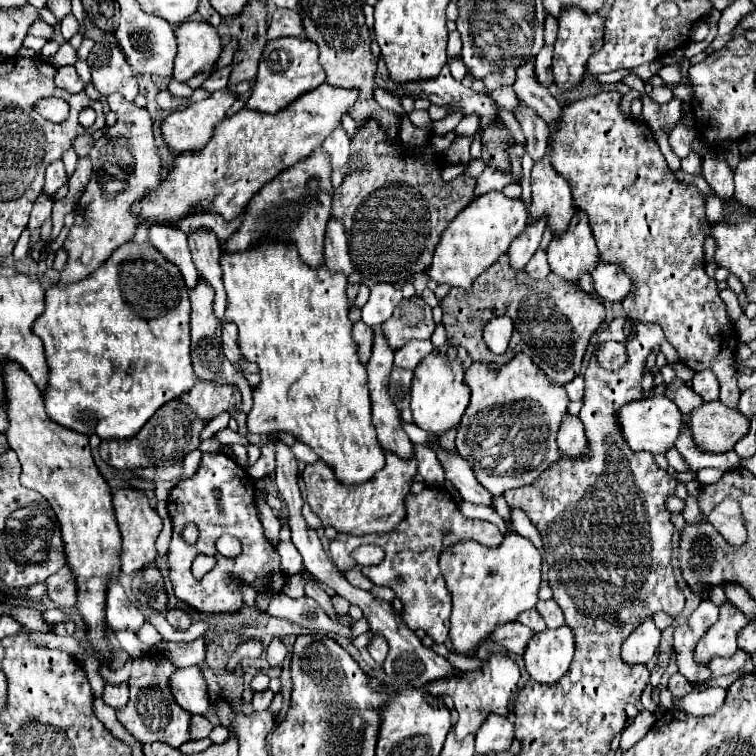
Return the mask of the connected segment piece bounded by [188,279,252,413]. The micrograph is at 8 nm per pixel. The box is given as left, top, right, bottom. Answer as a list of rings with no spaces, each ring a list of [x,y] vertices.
[[[198,279],[196,287],[192,287],[188,291],[188,297],[190,297],[190,303],[192,303],[190,325],[192,325],[192,365],[194,365],[194,373],[200,379],[204,379],[204,381],[234,383],[242,391],[242,402],[237,409],[240,413],[250,413],[250,407],[252,407],[252,389],[244,381],[244,377],[238,375],[232,369],[232,365],[228,363],[228,359],[222,355],[222,323],[214,315],[214,307],[212,307],[212,303],[214,303],[214,289],[204,279]]]

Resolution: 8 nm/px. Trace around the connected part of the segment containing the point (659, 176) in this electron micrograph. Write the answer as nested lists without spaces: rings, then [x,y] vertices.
[[[604,91],[566,105],[562,109],[560,129],[550,137],[554,147],[552,165],[572,185],[576,207],[588,213],[602,259],[620,265],[632,279],[632,289],[622,301],[626,315],[634,321],[658,323],[664,329],[666,339],[678,351],[680,361],[696,371],[712,369],[720,381],[720,401],[728,407],[738,407],[740,391],[732,367],[736,353],[736,329],[728,319],[724,301],[718,297],[716,281],[704,271],[704,197],[696,191],[696,187],[676,181],[658,149],[658,143],[654,141],[652,129],[642,121],[626,119],[618,109],[620,99],[622,95],[618,91]]]

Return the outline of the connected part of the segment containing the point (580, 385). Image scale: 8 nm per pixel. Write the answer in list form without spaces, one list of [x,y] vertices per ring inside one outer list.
[[[582,375],[574,377],[570,383],[564,385],[564,389],[566,389],[570,401],[582,401],[582,395],[584,395],[584,377]]]

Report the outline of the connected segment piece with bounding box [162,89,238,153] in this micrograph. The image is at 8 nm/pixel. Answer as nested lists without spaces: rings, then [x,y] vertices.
[[[220,89],[216,93],[212,93],[210,97],[206,97],[204,101],[198,101],[194,105],[188,105],[182,111],[174,111],[170,113],[164,121],[162,121],[162,137],[166,141],[166,145],[178,153],[188,151],[188,149],[200,149],[202,145],[206,145],[214,133],[214,127],[218,121],[222,121],[226,117],[226,111],[232,107],[232,103],[238,99],[238,95],[230,89]]]

